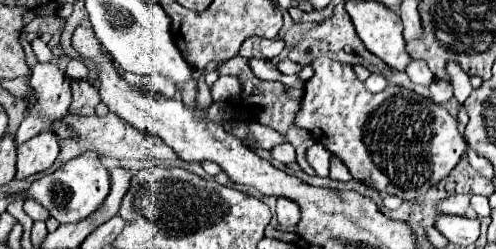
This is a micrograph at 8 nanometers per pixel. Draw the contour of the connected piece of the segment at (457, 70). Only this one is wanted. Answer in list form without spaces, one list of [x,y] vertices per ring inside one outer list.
[[[452,61],[448,63],[446,68],[451,77],[454,97],[456,97],[456,99],[463,104],[473,91],[469,81],[469,76],[462,71],[460,65],[458,65],[456,62]]]

